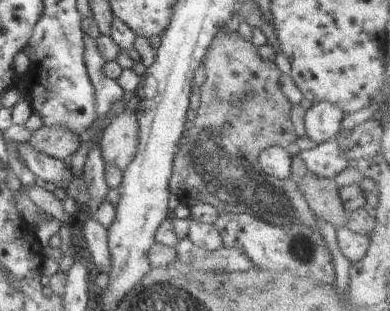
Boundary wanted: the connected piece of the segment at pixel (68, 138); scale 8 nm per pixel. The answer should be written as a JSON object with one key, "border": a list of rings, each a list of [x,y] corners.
{"border":[[[44,126],[33,132],[29,144],[35,150],[39,150],[51,158],[67,162],[71,155],[79,150],[84,138],[80,139],[77,134],[73,134],[71,130],[65,130],[65,128]]]}

